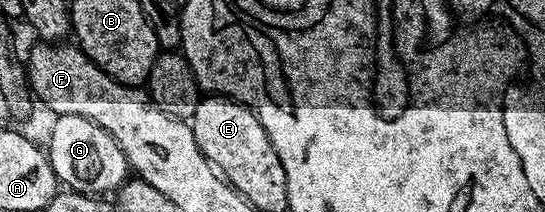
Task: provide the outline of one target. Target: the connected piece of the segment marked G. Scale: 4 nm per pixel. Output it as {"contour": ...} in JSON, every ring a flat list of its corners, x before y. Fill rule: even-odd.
{"contour":[[59,115,52,125,46,152,61,186,89,195,112,195,129,180,130,170,122,147,110,135,102,131,98,123,82,119,82,115],[109,193,109,194,108,194]]}

